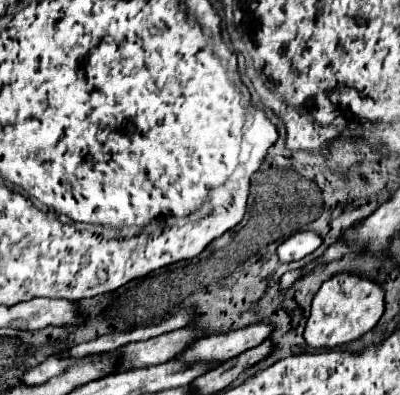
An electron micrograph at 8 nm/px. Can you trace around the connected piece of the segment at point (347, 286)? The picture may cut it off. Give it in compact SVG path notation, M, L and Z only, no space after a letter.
M337 274L323 282L311 304L311 316L307 320L303 338L311 348L335 348L359 340L369 332L383 314L383 288L367 278Z

